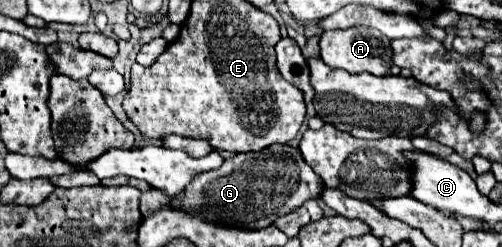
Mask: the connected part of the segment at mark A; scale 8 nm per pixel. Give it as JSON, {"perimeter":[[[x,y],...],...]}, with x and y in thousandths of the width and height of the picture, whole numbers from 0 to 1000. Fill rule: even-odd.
{"perimeter":[[[711,105],[691,121],[651,121],[639,138],[639,243],[659,275],[679,275],[691,291],[739,291],[747,308],[771,308],[779,275],[779,162],[755,121]]]}

